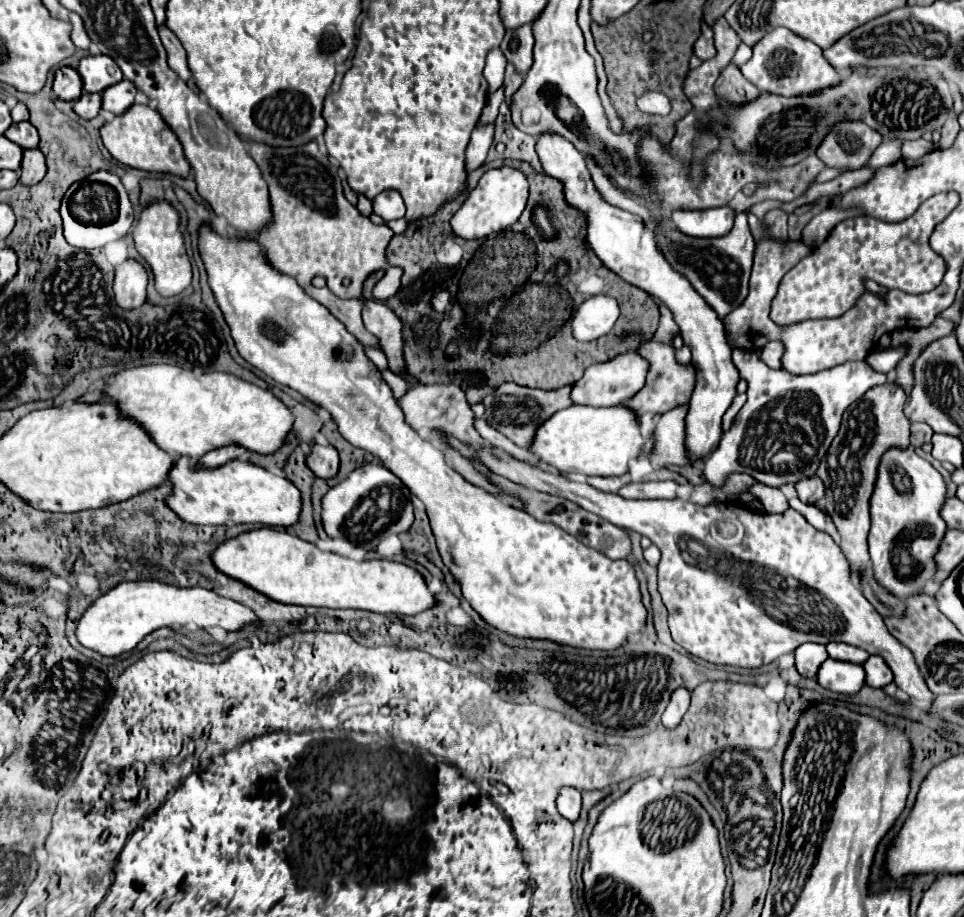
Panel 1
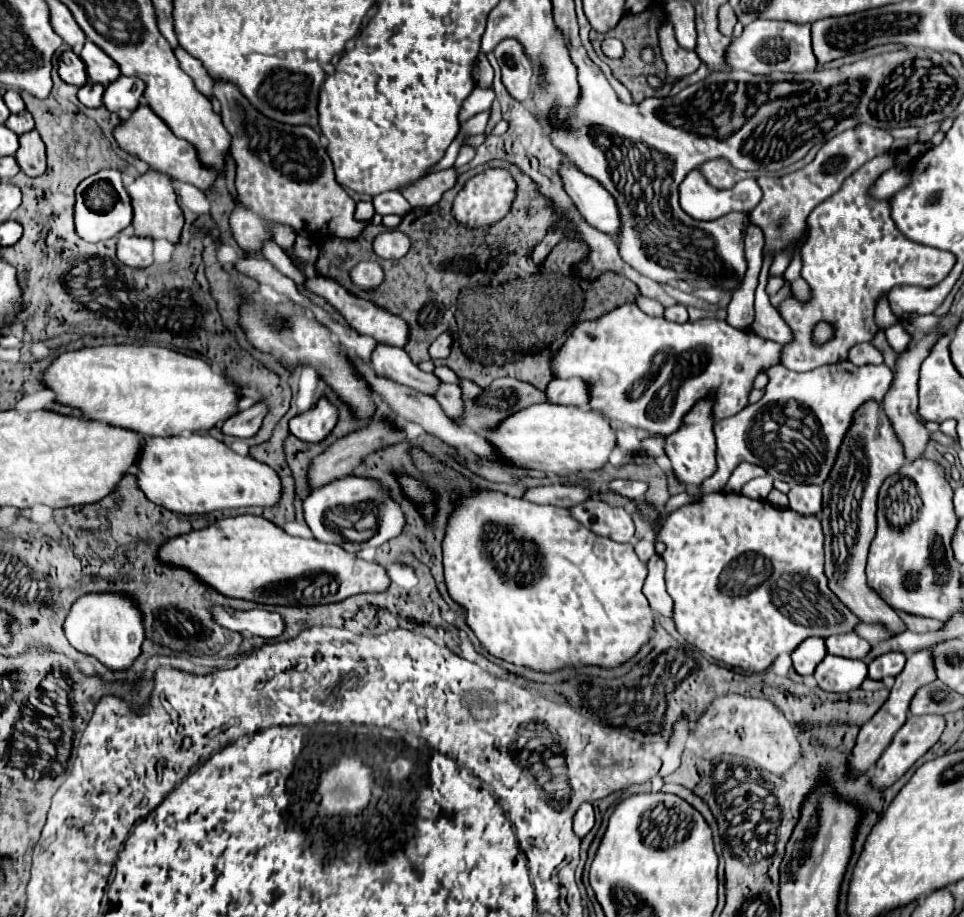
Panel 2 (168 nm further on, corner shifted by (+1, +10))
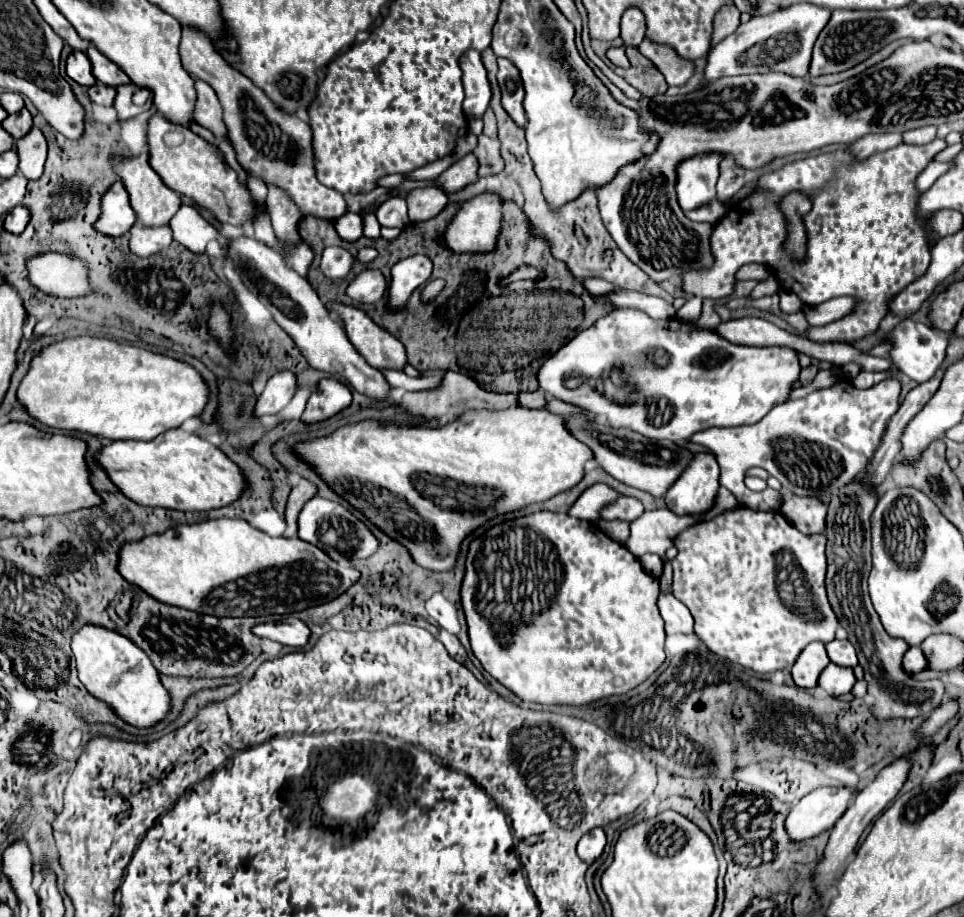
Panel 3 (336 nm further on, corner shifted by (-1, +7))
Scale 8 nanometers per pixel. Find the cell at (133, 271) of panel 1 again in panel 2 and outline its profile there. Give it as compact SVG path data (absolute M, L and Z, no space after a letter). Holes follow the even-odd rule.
M121 235L117 243L117 257L123 265L143 269L153 263L153 239Z

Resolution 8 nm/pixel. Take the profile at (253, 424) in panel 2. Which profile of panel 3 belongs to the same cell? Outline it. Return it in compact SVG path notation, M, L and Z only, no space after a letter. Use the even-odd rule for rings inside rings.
M277 372L273 378L267 380L265 390L257 398L253 414L259 416L273 416L279 414L295 394L295 376L291 372Z

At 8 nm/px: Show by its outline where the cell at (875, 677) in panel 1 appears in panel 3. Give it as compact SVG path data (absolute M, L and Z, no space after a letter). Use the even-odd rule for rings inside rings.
M911 646L911 648L905 652L905 656L903 656L903 668L905 668L905 672L909 672L909 674L917 674L917 672L921 672L921 670L927 668L925 656L923 656L923 652L921 652L919 646Z

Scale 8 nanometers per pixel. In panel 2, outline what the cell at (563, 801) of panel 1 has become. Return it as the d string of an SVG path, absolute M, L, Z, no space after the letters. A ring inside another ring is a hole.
M581 805L579 813L575 815L575 821L573 821L573 831L579 839L583 839L595 825L595 813L593 813L593 807L591 805Z

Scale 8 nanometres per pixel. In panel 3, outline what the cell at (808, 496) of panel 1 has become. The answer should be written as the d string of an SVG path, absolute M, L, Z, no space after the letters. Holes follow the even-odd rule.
M785 492L781 514L803 534L819 534L825 530L827 506L815 496L797 496L793 492Z

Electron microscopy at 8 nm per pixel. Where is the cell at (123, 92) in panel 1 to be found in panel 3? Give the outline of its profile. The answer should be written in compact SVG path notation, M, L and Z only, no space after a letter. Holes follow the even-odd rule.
M127 84L127 86L119 86L119 88L117 88L117 96L115 96L113 106L115 106L115 110L117 110L117 118L119 118L119 120L133 118L133 116L145 112L145 110L151 106L151 100L147 100L143 106L135 106L135 104L131 102L131 96L135 94L135 90L137 90L135 84Z

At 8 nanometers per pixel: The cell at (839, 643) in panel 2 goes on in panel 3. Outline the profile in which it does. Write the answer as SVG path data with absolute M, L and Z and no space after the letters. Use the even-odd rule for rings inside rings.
M833 640L833 642L829 642L827 644L827 654L829 654L833 664L849 666L849 668L857 666L857 652L855 652L855 648L853 648L853 644L849 640Z

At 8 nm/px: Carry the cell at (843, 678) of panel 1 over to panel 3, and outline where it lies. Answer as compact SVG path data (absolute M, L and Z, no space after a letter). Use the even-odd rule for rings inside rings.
M829 664L821 676L819 676L819 686L831 694L831 696L841 696L853 690L857 678L851 668L841 668L837 664Z

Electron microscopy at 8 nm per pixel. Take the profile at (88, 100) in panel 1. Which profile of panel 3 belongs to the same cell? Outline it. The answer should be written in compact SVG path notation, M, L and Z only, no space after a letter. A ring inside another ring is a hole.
M97 82L89 88L89 98L93 104L101 104L101 106L111 106L113 98L115 98L115 90Z

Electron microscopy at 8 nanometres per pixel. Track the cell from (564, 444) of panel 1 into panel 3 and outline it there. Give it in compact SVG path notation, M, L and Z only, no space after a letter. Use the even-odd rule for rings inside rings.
M521 406L499 412L465 412L445 428L397 428L377 422L349 424L327 438L297 444L295 452L313 464L337 494L365 512L393 540L407 546L419 566L435 572L451 570L461 540L495 514L543 502L577 486L583 480L585 462L593 458L591 448L569 432L563 416Z

